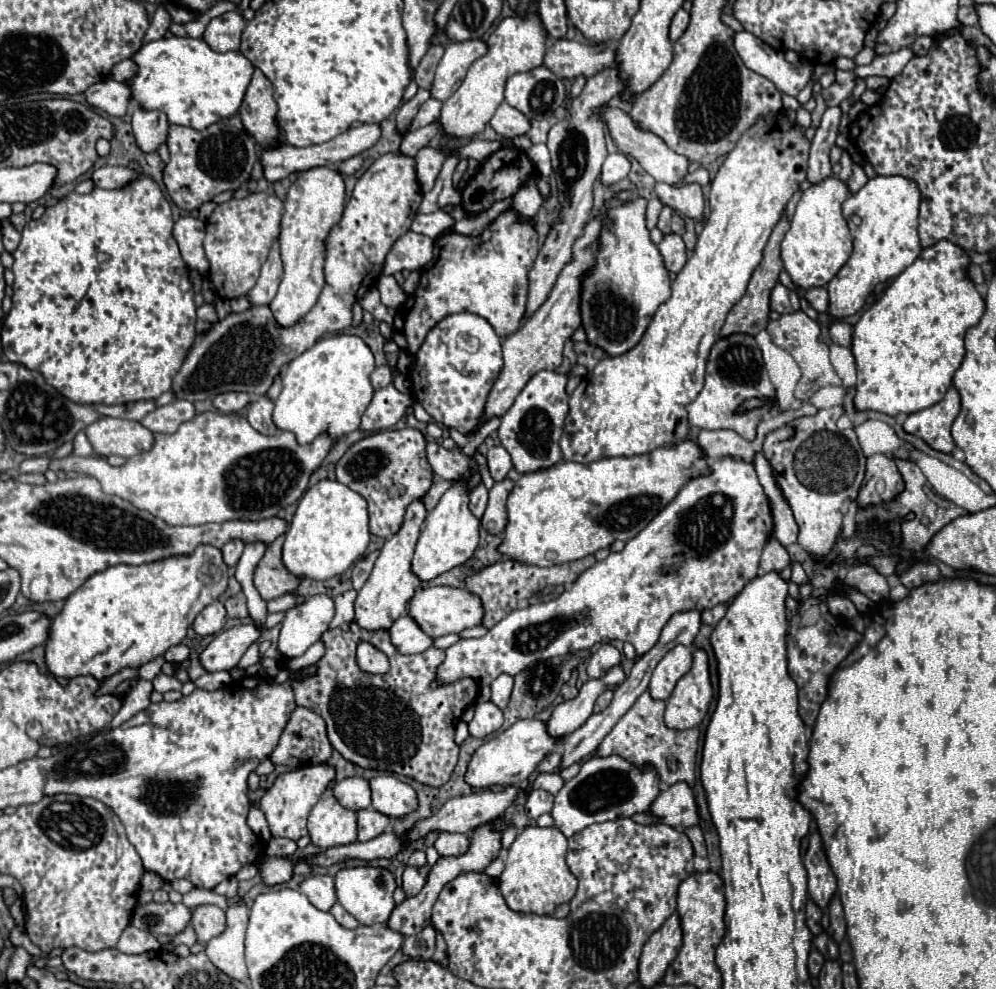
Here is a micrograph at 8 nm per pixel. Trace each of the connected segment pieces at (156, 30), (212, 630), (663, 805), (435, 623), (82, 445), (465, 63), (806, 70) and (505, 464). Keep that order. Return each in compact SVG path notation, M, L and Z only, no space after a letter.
M159 5L159 7L157 7L157 11L155 11L155 15L153 15L151 27L149 27L149 31L147 31L147 35L145 35L143 43L163 37L163 35L167 33L167 29L169 29L169 25L171 25L171 23L173 23L173 19L171 19L171 15L167 13L165 5Z
M221 601L209 603L193 621L193 629L197 635L215 635L225 627L225 607Z
M679 781L675 785L671 785L667 791L663 791L653 801L649 813L657 815L663 823L667 823L675 829L695 827L699 823L695 793L685 781Z
M425 587L417 591L409 601L407 613L411 619L419 623L419 627L431 639L449 635L449 633L461 633L467 627L481 625L481 619L483 619L483 607L479 597L467 593L465 589L455 589L455 587Z
M83 431L77 433L77 437L73 439L73 453L71 455L91 455L91 453L93 453L93 449L91 449L85 433Z
M481 39L463 41L463 43L449 43L445 55L441 57L435 69L435 81L431 85L431 97L437 101L449 99L461 85L469 65L487 53L487 45Z
M749 31L735 33L735 49L745 67L773 81L773 85L785 95L797 97L813 71L813 65L809 63L787 63L781 51L763 43Z
M491 447L487 451L487 461L489 461L489 471L491 471L491 477L495 481L503 481L509 473L509 469L513 467L511 463L511 455L507 453L505 447Z

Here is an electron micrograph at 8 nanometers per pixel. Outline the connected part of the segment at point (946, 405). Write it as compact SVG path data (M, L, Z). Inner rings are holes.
M951 387L945 399L923 411L911 413L903 423L903 429L919 439L923 439L931 449L941 453L953 453L955 443L951 437L951 423L959 415L961 401L959 393Z

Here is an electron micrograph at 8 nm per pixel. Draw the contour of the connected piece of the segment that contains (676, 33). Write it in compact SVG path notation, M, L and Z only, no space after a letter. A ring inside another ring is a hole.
M679 9L679 11L675 13L675 17L673 17L673 21L671 21L669 39L671 39L671 41L677 41L677 39L685 33L687 25L689 25L689 13L687 13L685 9Z

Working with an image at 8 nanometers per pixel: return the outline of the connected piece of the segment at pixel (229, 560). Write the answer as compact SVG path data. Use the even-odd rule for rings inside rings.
M231 539L231 541L227 541L227 543L223 545L223 549L221 549L225 563L227 563L227 565L235 565L235 563L239 561L241 553L243 553L243 547L245 547L245 543L243 543L241 539Z

